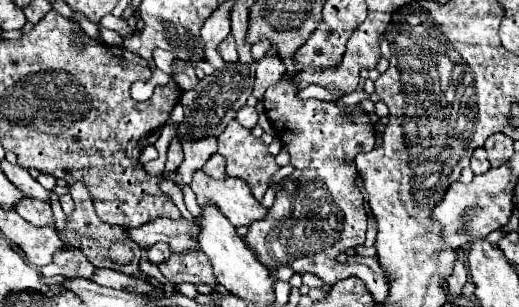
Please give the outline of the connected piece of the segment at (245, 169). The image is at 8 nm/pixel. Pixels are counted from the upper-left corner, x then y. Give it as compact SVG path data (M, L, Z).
M233 119L233 121L225 127L225 131L217 137L217 147L219 147L217 153L225 157L225 163L227 163L225 171L227 171L227 175L229 175L229 177L241 177L241 179L245 179L245 181L249 183L253 195L255 195L257 199L261 199L263 193L265 193L265 189L267 189L267 183L269 183L271 177L275 175L275 171L279 171L279 165L275 163L275 157L269 153L267 145L265 145L261 139L253 137L249 129L241 127L241 125Z

